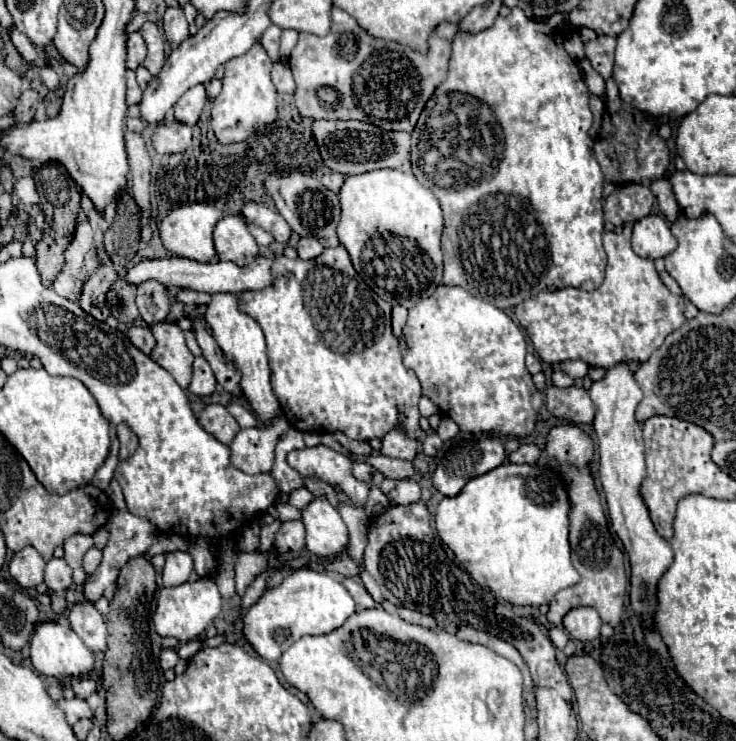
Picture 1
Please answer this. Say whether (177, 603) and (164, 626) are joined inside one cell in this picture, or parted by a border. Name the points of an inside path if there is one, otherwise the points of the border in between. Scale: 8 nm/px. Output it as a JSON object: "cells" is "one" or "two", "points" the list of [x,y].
{"cells":"one","points":[[178,615]]}

